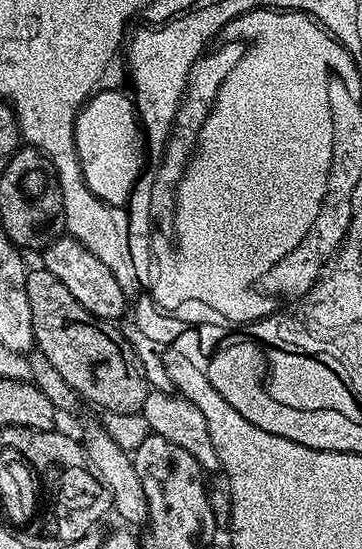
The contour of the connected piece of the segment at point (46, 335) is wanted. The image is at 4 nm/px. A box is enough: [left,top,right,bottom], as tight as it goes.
[27,267,149,413]

